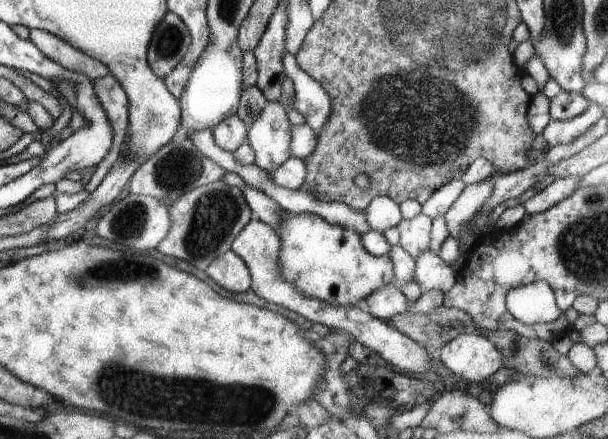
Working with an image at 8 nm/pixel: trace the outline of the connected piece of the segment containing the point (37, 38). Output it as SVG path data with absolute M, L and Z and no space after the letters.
M33 29L29 33L28 41L33 42L44 57L49 57L64 69L78 72L93 81L109 74L107 66L74 49L51 33Z

